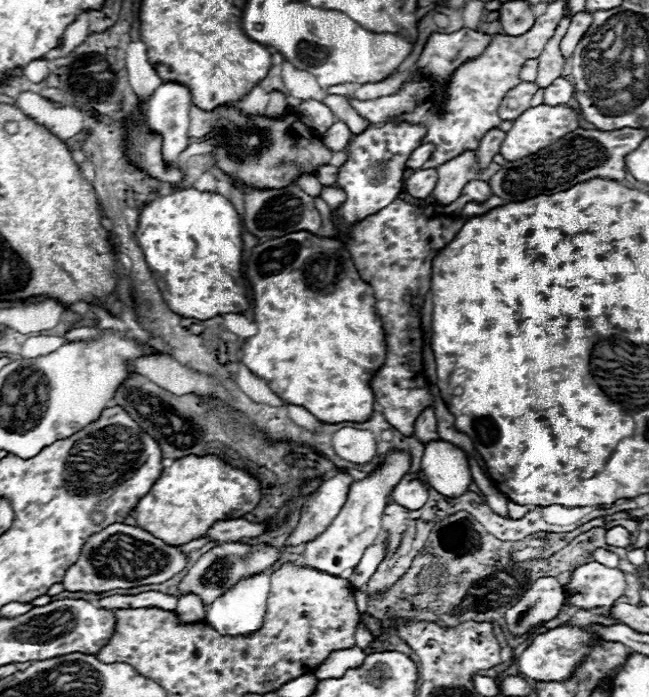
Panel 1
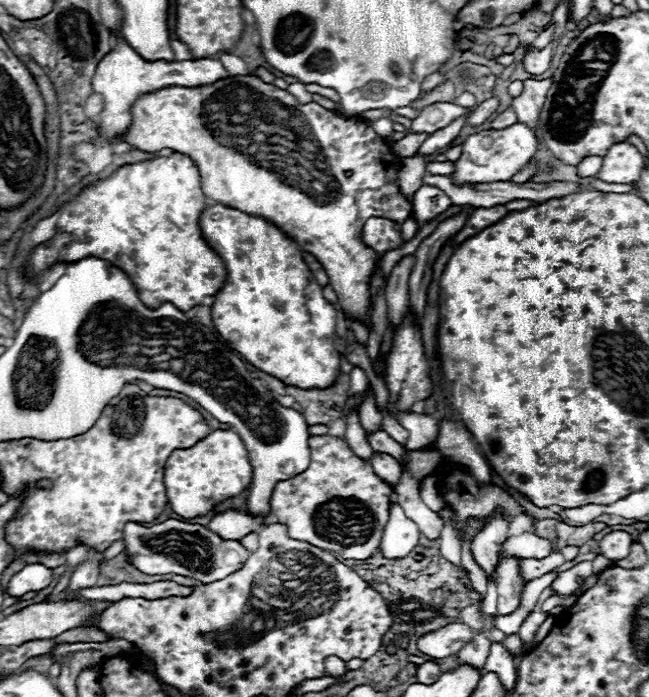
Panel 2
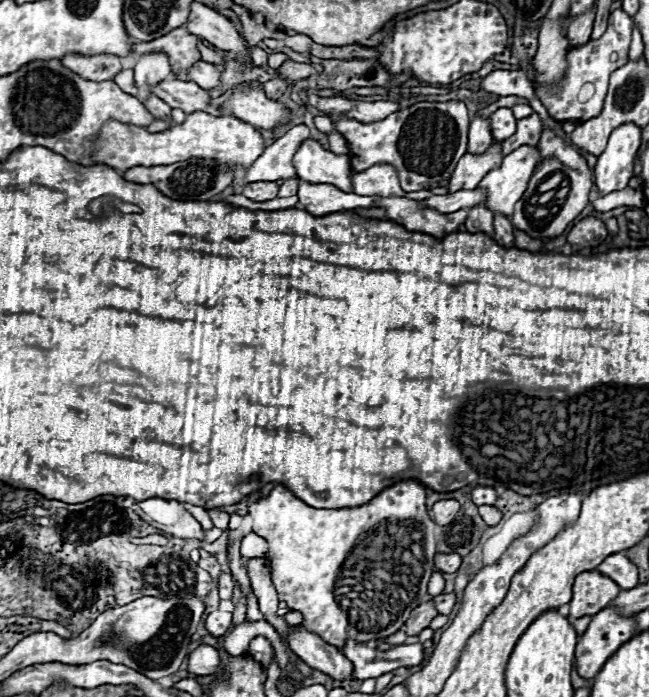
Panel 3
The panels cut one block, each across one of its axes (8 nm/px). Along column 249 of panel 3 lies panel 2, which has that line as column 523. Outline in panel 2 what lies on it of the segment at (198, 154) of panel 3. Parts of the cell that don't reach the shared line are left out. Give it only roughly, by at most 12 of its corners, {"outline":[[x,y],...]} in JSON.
{"outline":[[516,122],[464,140],[454,182],[506,182],[536,154]]}

